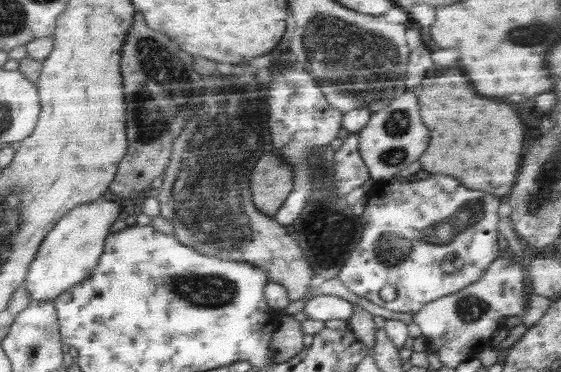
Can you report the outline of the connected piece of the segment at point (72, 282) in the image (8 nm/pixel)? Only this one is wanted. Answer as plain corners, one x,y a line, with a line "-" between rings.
100,198
91,204
84,204
81,208
74,209
64,220
61,220
55,229
49,233
48,240
41,247
40,254
32,264
28,274
25,288
30,292
31,300
56,300
74,286
82,284
93,276
100,265
109,235
113,234
111,226
119,216
119,206
113,200

